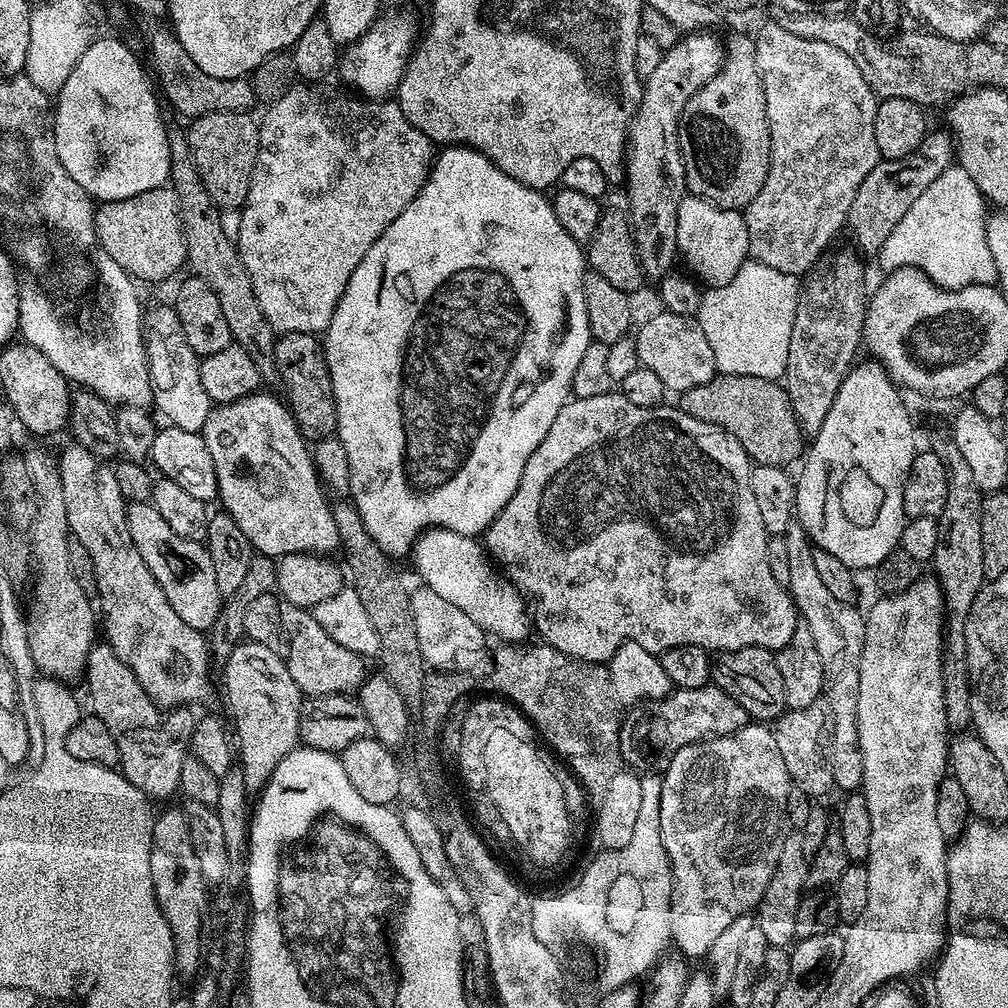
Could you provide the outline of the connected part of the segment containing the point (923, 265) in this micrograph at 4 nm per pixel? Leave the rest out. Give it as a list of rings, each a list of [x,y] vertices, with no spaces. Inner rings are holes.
[[[959,166],[938,174],[914,206],[906,210],[902,222],[890,230],[890,238],[878,253],[885,273],[899,268],[916,268],[932,279],[940,288],[959,290],[975,284],[996,284],[996,267],[986,242],[986,201],[974,186],[974,178]]]

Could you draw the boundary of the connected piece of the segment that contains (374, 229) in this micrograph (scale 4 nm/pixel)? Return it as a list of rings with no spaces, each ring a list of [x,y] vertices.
[[[300,82],[282,98],[271,101],[264,112],[264,121],[259,121],[260,145],[258,154],[254,162],[254,170],[250,178],[248,196],[244,199],[243,208],[239,209],[240,229],[238,238],[234,242],[240,250],[240,257],[246,266],[246,274],[250,274],[250,282],[254,286],[254,294],[258,298],[258,306],[262,306],[262,314],[270,322],[272,331],[277,334],[286,332],[311,332],[313,334],[323,334],[330,326],[330,318],[334,318],[334,310],[362,258],[366,258],[366,250],[374,241],[406,210],[410,202],[420,193],[420,187],[428,181],[428,173],[434,163],[434,145],[422,130],[418,130],[402,114],[400,105],[395,99],[385,98],[383,100],[369,100],[367,98],[357,98],[355,95],[343,96],[340,92],[335,92],[332,88],[320,88],[316,82]]]

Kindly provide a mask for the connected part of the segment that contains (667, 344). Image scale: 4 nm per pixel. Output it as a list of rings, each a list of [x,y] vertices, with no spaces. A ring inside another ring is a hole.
[[[660,310],[657,316],[652,316],[640,328],[640,333],[634,336],[636,344],[636,358],[643,367],[654,370],[658,378],[662,378],[665,389],[669,393],[683,394],[694,386],[702,386],[710,382],[717,375],[714,352],[710,350],[710,342],[706,342],[706,334],[702,334],[699,323],[688,316],[679,316],[667,310]]]

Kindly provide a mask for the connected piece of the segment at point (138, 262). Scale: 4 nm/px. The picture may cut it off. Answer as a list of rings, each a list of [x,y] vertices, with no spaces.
[[[170,186],[146,190],[142,194],[134,194],[129,200],[109,200],[101,203],[94,212],[96,227],[95,243],[100,244],[103,255],[109,260],[118,262],[122,270],[137,281],[168,280],[181,267],[185,267],[188,251],[184,245],[184,231],[180,221],[178,194]]]

